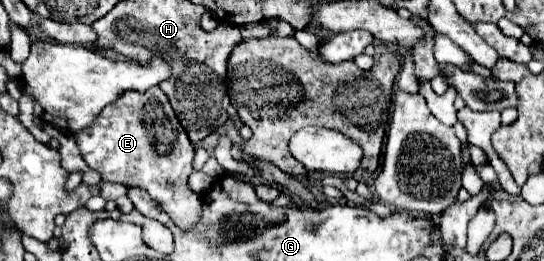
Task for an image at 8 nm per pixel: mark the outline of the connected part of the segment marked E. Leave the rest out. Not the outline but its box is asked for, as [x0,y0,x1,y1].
[76,88,202,230]

